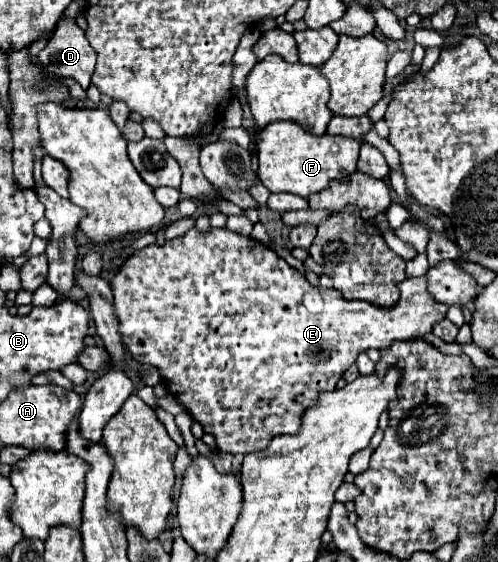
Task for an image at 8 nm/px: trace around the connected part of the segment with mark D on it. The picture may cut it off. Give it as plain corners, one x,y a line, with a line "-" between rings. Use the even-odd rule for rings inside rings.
60,19
36,61
52,75
74,79
82,89
88,89
96,65
96,51
74,19

